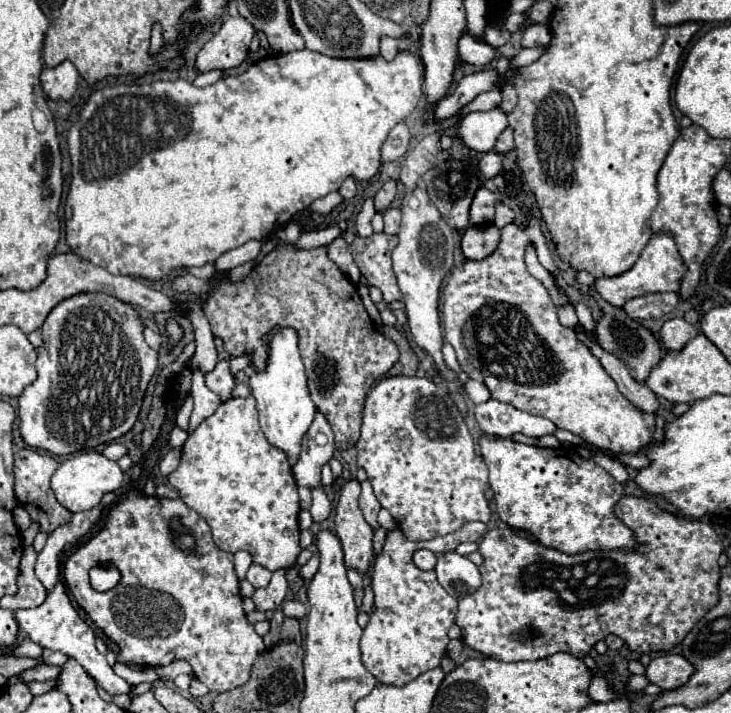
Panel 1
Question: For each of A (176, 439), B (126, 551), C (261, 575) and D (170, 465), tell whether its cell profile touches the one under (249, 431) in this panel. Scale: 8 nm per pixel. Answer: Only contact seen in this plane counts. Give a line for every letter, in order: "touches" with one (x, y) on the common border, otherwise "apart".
A: touches (184, 442)
B: touches (207, 524)
C: touches (263, 566)
D: touches (177, 465)

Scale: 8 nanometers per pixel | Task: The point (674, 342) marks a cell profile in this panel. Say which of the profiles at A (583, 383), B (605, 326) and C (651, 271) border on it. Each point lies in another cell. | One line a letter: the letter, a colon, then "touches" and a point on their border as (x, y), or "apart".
A: apart
B: touches (660, 344)
C: apart

